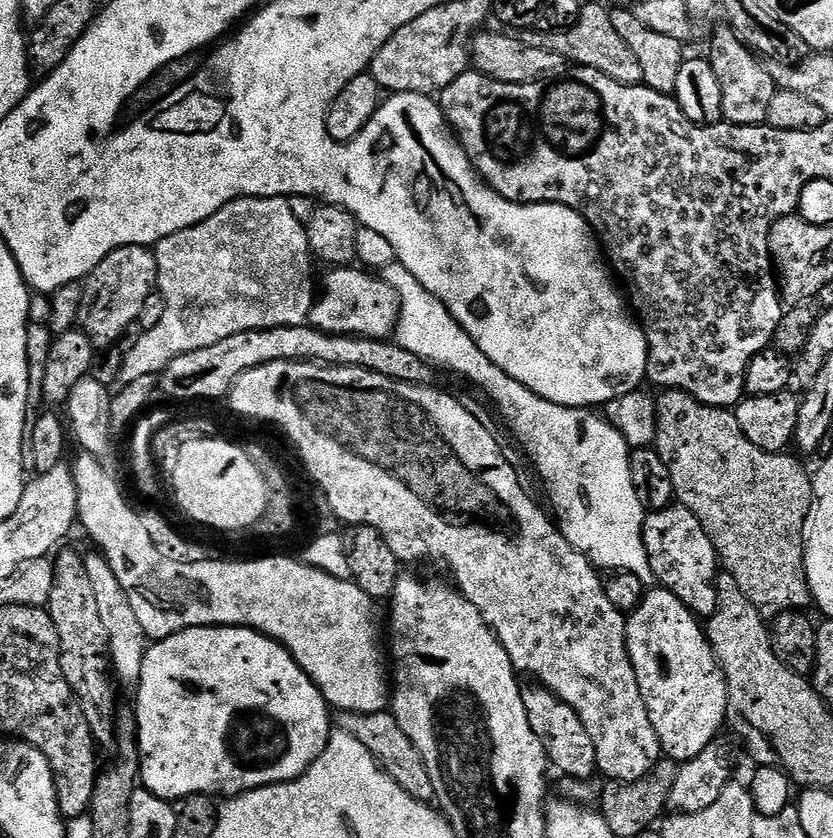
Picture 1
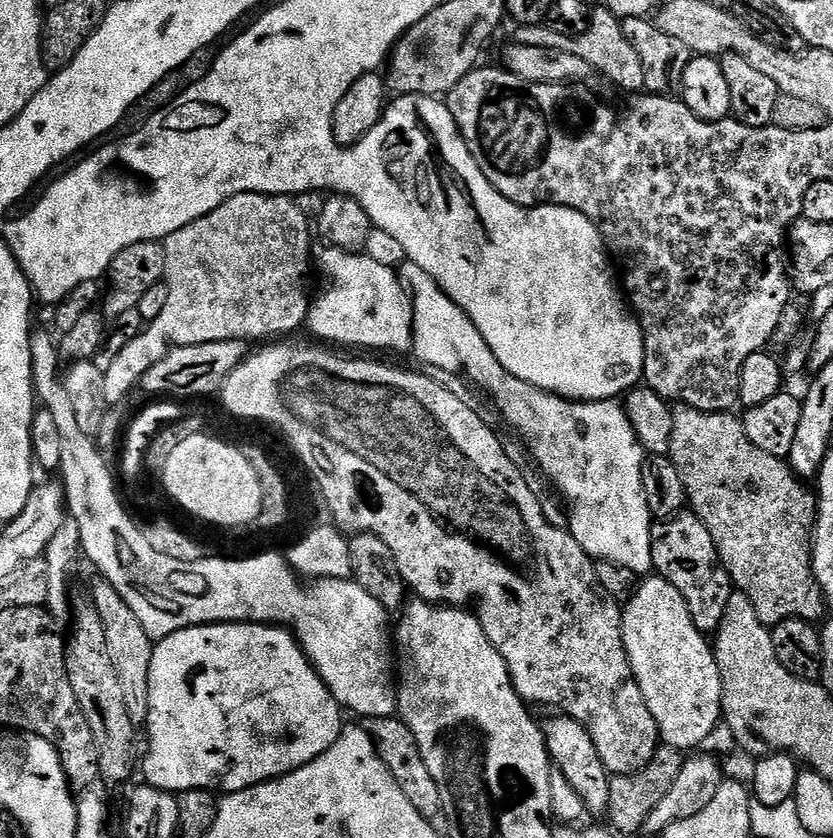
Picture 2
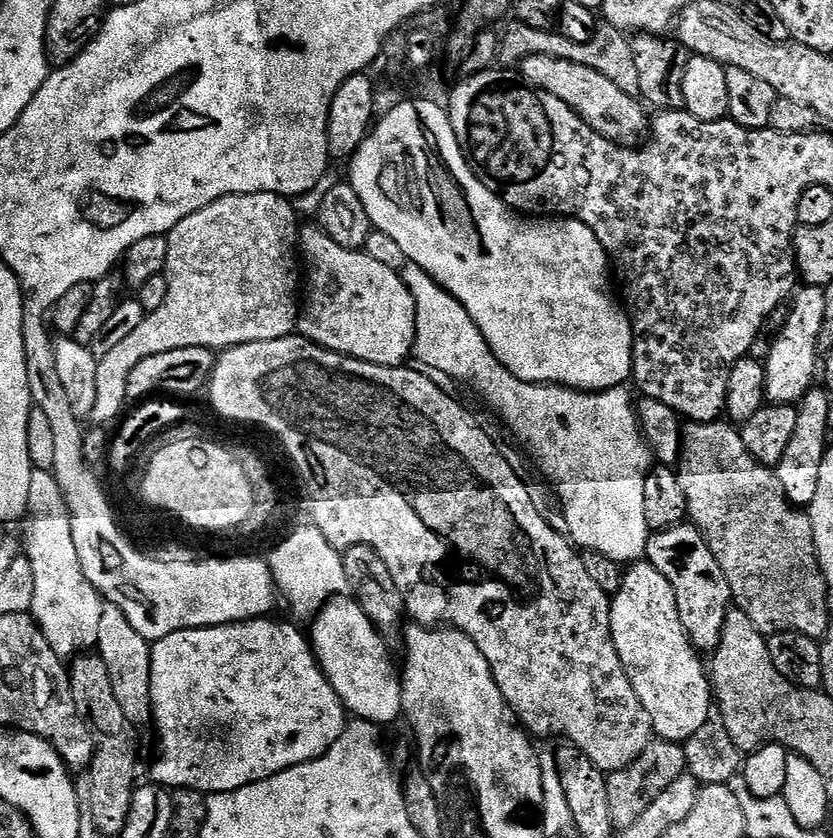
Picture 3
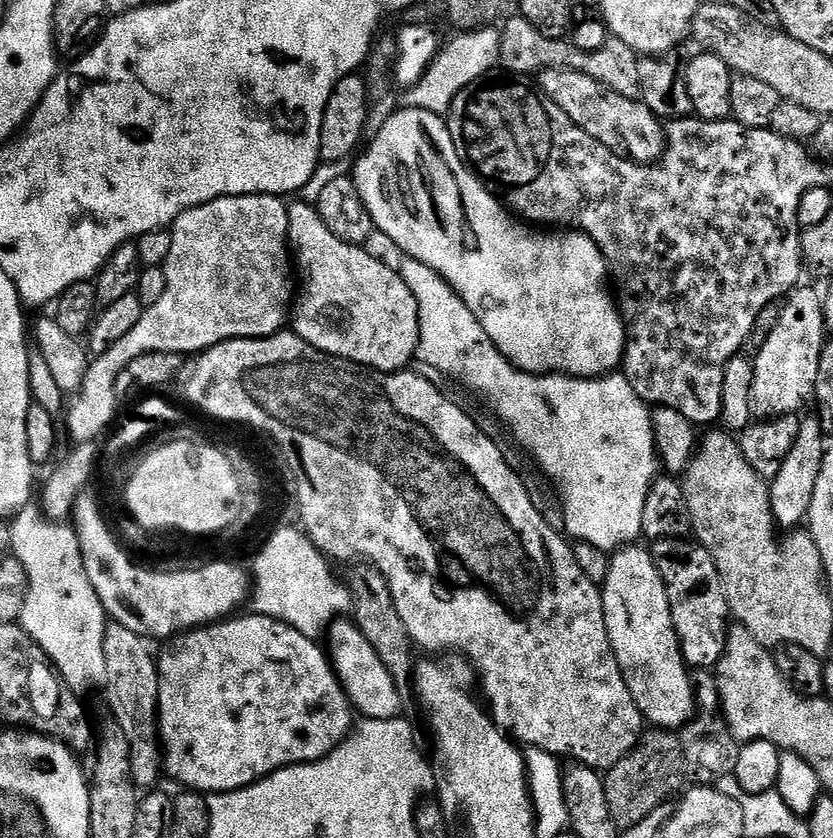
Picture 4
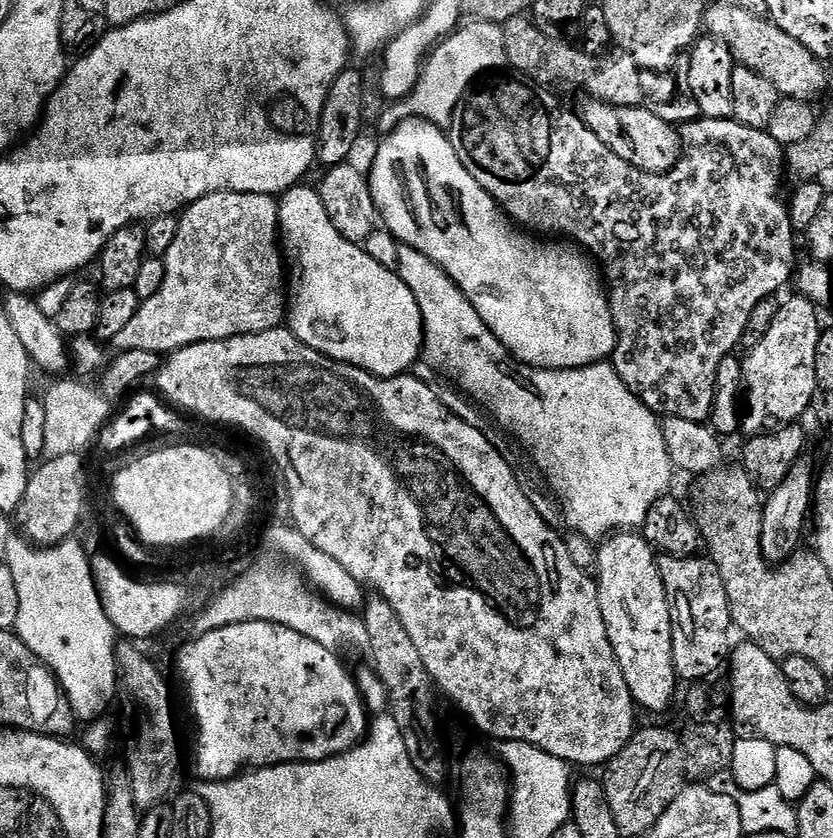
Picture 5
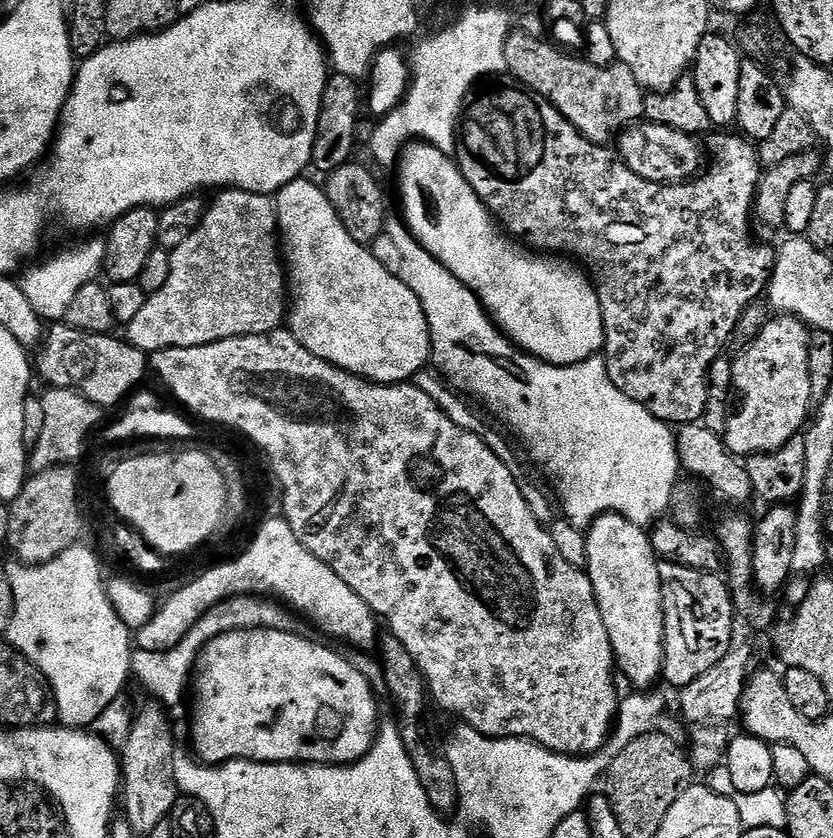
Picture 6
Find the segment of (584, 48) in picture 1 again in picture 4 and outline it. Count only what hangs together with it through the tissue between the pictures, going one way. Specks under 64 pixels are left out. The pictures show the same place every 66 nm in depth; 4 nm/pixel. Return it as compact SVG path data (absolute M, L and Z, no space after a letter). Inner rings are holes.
M519 14L503 21L499 33L500 64L505 73L533 72L533 74L539 74L545 68L569 68L602 82L607 88L612 88L623 96L636 98L640 95L640 83L638 82L640 56L630 46L626 46L626 42L608 38L596 52L587 52L576 48L576 45L567 39L546 38L546 34L539 32L525 16Z

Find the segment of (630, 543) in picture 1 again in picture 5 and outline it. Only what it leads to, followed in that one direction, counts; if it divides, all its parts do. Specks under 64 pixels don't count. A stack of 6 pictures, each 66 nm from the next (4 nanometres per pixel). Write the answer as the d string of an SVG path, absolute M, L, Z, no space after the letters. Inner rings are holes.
M405 244L400 245L400 267L398 274L402 278L402 282L406 282L406 286L410 286L410 290L414 294L414 298L418 302L420 312L424 316L424 346L422 349L423 363L428 363L436 372L445 372L450 379L456 380L456 384L469 396L472 400L477 400L486 411L492 412L492 416L504 428L509 428L516 435L516 440L522 447L528 448L528 452L532 455L534 463L540 467L540 472L546 479L552 483L552 488L556 491L556 496L560 499L562 507L568 511L568 528L574 532L580 532L583 536L593 538L604 538L609 534L615 533L617 530L636 530L641 527L646 518L646 514L659 496L665 495L669 491L668 483L672 480L674 469L670 462L670 454L666 450L666 442L662 438L662 430L660 429L661 421L656 413L651 412L645 404L637 398L633 392L626 386L626 382L622 382L622 378L618 378L615 368L611 363L601 362L591 364L585 368L532 368L528 364L521 364L516 357L511 356L506 350L506 346L502 346L502 342L498 342L498 338L486 326L486 322L482 322L482 318L478 318L478 310L474 310L474 306L462 294L462 290L451 280L441 268L430 258L426 258L426 254L422 254L418 250L414 250Z

